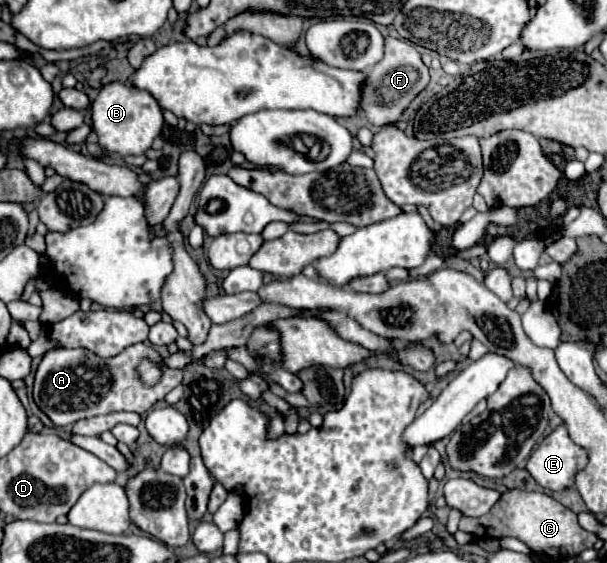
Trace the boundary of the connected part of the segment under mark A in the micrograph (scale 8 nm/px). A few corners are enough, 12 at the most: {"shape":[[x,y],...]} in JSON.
{"shape":[[145,343],[101,359],[87,349],[43,355],[33,399],[57,425],[145,413],[183,371],[147,387]]}

